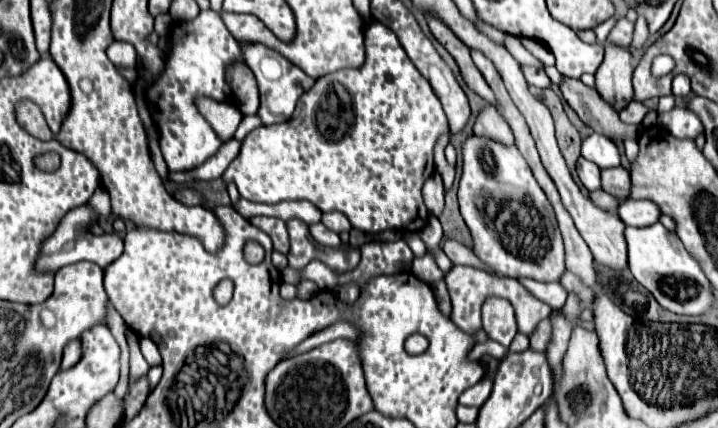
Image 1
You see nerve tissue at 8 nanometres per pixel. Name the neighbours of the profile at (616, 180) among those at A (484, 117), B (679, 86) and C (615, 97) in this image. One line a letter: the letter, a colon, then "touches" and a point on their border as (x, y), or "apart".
A: apart
B: apart
C: apart

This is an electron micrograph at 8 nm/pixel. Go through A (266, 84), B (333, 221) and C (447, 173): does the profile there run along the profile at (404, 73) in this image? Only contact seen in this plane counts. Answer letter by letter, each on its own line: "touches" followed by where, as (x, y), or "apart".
A: touches (293, 110)
B: touches (342, 214)
C: touches (433, 150)

